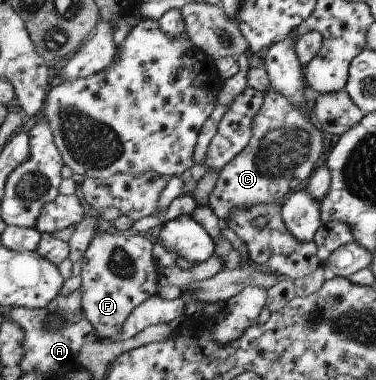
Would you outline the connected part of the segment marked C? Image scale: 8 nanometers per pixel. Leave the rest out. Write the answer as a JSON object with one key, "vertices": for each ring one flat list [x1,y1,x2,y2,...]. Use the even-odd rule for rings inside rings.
{"vertices":[[273,88,265,93,264,107,254,117,252,123,252,141,235,159,232,159,220,172,219,181,209,200,209,207,219,219,228,219,236,209,250,209,254,205,262,203,280,202,283,197,290,195,290,191,296,191,300,183,308,181,312,173,317,169,318,159,324,155,326,147,326,133,319,123,308,121,308,115,296,107,290,99,286,99,282,93]]}

